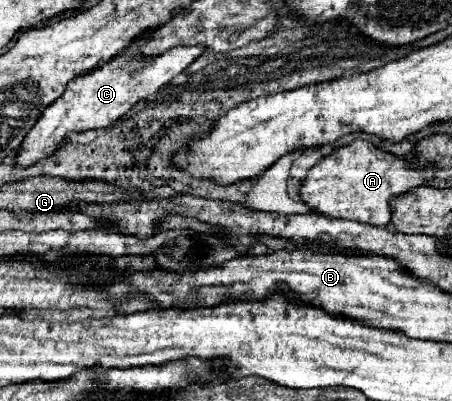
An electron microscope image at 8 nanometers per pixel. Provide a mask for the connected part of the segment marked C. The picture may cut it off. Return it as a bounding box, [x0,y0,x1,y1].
[16,46,204,166]

